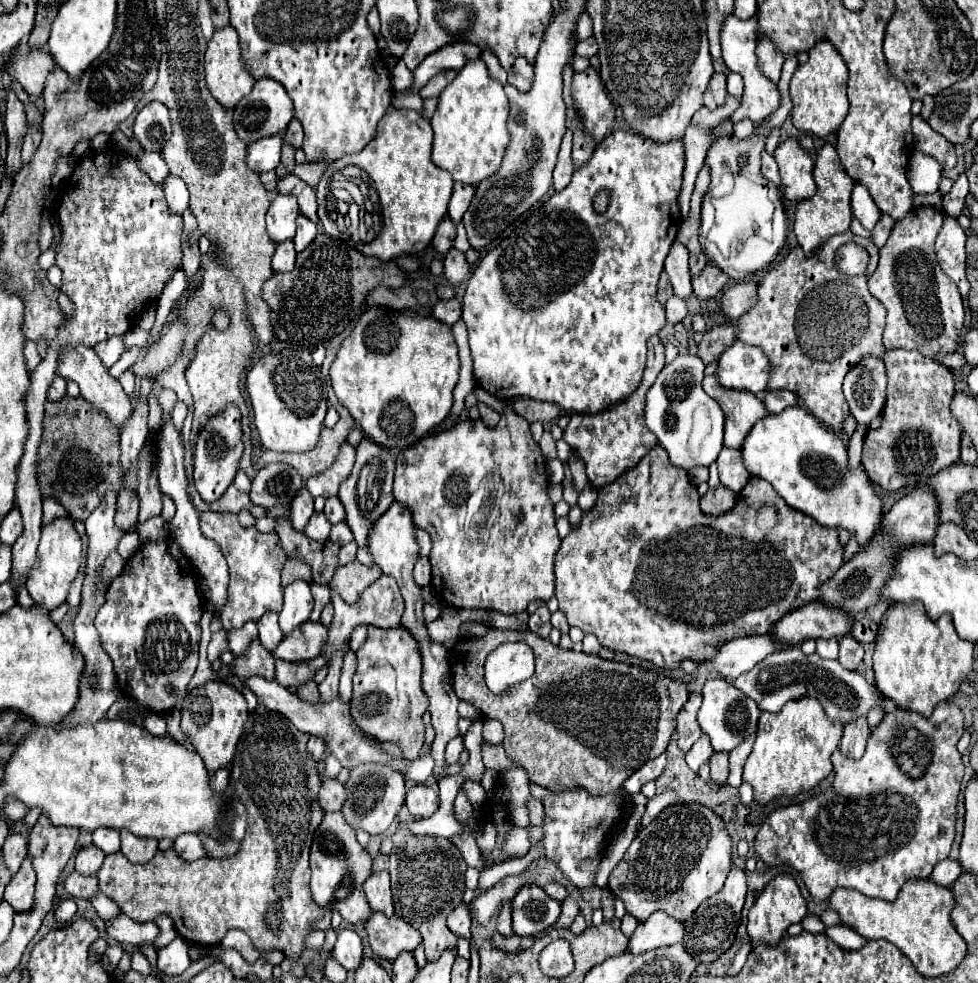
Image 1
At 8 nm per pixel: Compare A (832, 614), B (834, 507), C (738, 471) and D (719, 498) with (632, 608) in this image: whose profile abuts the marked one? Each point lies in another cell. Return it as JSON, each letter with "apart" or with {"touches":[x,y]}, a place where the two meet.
{"A":{"touches":[789,612]},"B":{"touches":[793,507]},"C":{"touches":[745,485]},"D":{"touches":[720,513]}}

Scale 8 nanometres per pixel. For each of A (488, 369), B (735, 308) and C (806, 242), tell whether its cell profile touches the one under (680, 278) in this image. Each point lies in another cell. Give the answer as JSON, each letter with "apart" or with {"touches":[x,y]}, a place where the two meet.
{"A":{"touches":[667,255]},"B":"apart","C":"apart"}

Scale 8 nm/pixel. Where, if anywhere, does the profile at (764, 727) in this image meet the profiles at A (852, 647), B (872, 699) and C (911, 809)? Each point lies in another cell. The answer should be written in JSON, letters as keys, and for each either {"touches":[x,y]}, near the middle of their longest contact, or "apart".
{"A":"apart","B":{"touches":[803,698]},"C":{"touches":[831,760]}}

